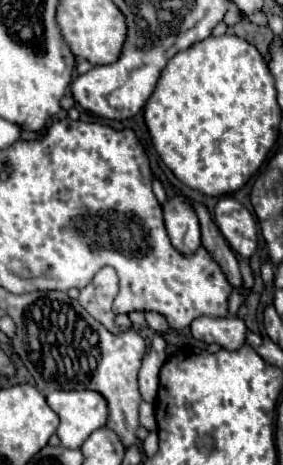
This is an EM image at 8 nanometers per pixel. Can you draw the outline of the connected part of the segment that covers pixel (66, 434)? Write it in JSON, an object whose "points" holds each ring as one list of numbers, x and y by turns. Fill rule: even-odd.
{"points":[[53,391,45,399,61,419,57,435,67,449,79,449,95,429,107,423,107,401,97,391]]}

